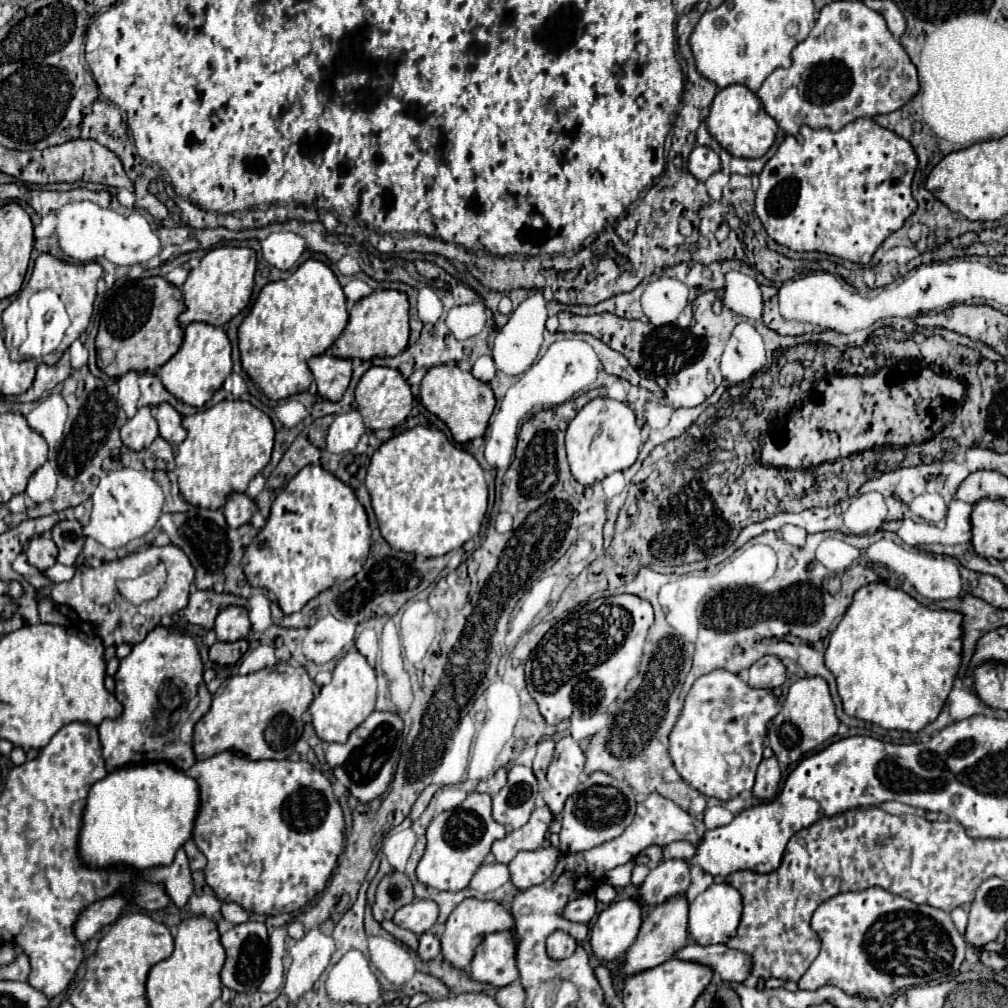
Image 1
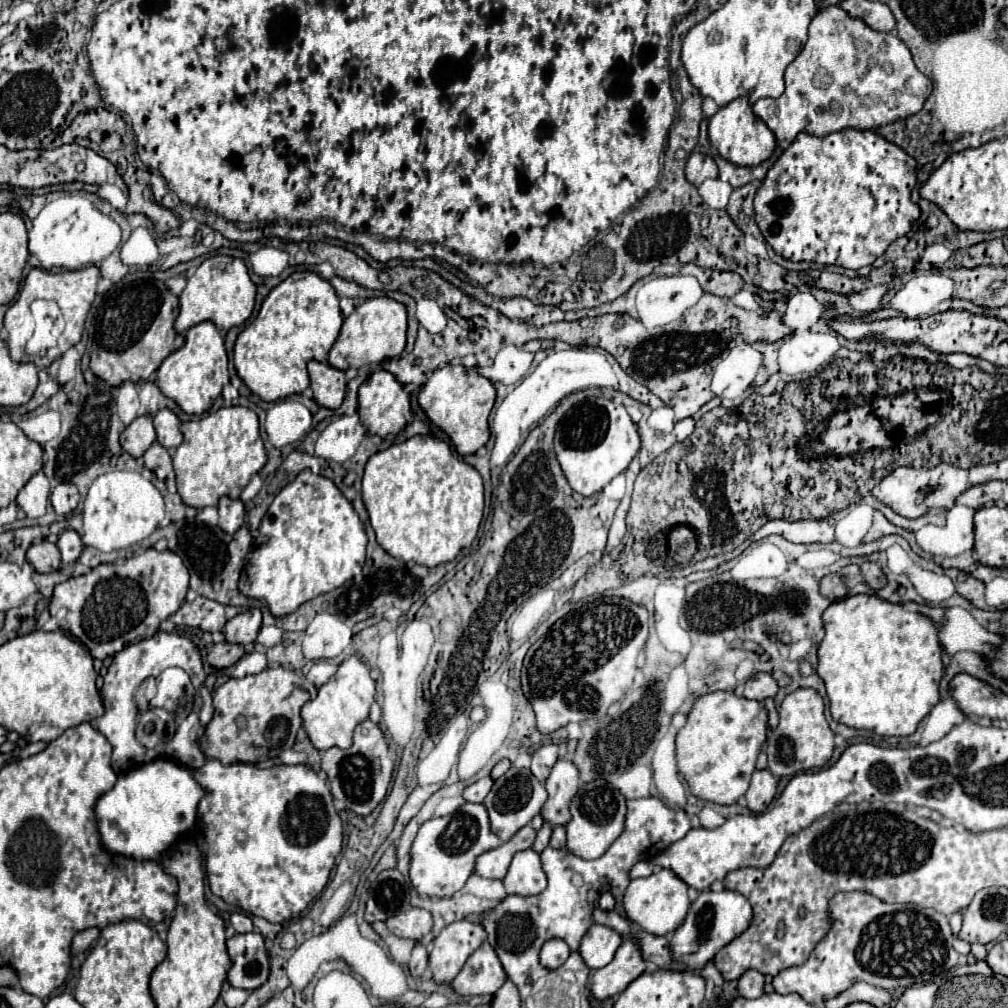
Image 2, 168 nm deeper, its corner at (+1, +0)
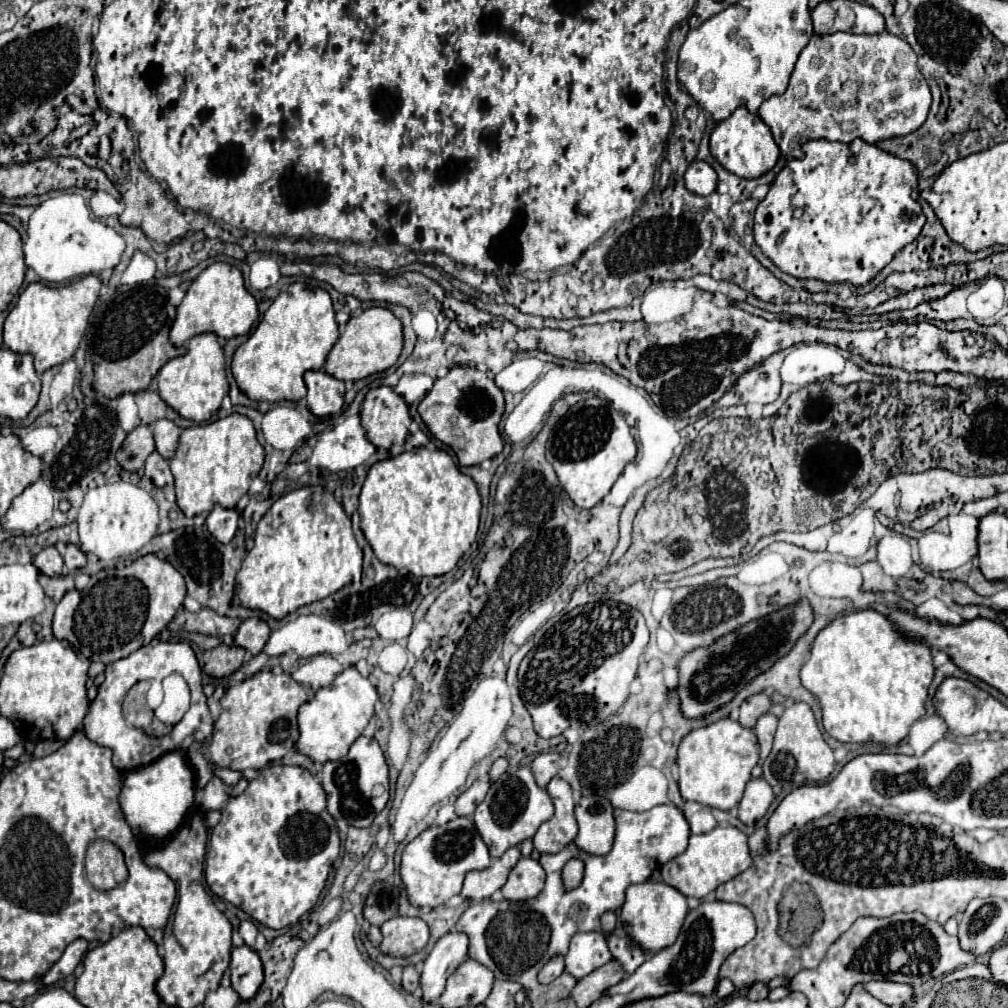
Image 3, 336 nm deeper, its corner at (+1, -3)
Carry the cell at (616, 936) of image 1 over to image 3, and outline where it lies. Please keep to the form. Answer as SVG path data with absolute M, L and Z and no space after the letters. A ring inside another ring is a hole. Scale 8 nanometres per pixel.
M578 932L570 942L564 972L574 978L584 978L596 968L608 964L610 960L610 950L600 932Z

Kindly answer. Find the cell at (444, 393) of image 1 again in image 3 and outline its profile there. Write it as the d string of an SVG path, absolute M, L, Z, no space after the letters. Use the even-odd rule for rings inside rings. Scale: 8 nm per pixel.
M454 368L444 378L438 378L420 402L418 414L430 434L454 450L460 466L476 466L486 458L498 456L504 448L498 430L504 414L504 396L494 380L478 368Z

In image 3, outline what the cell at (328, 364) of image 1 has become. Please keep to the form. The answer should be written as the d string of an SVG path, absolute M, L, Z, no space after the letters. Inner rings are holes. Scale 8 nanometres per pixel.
M308 370L304 374L304 384L308 388L306 402L314 416L340 414L344 408L344 382L332 378L330 374L318 370Z

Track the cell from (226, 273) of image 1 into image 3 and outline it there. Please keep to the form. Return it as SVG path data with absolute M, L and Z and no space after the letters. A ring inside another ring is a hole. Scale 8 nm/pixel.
M216 262L216 264L208 266L190 284L182 304L178 306L176 320L170 330L170 342L174 346L182 346L192 336L206 334L206 332L212 332L226 340L234 338L234 336L244 336L250 332L256 318L258 318L258 304L248 294L242 272L236 266L230 266L226 262Z

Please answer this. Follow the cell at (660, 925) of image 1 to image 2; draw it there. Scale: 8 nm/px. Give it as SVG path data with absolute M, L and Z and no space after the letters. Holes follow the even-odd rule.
M624 939L614 959L606 967L594 973L590 991L596 999L608 999L620 995L644 971L646 971L646 961L640 955L640 945L636 943L636 939Z

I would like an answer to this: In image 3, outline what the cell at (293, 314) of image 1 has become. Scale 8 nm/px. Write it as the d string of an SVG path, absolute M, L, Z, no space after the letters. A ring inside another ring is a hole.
M296 282L290 288L282 290L278 294L278 298L274 300L274 304L266 310L264 318L260 320L260 324L256 326L256 330L252 332L252 336L246 340L246 344L242 344L232 360L232 374L234 380L238 384L238 388L256 402L298 402L300 398L306 396L306 384L302 380L306 370L320 370L326 362L328 352L332 350L332 346L338 340L338 324L334 320L334 308L332 308L332 300L330 294L322 288L312 288L308 290L306 284Z

